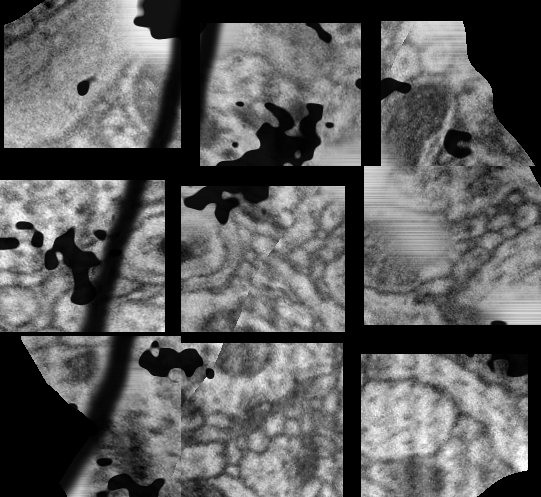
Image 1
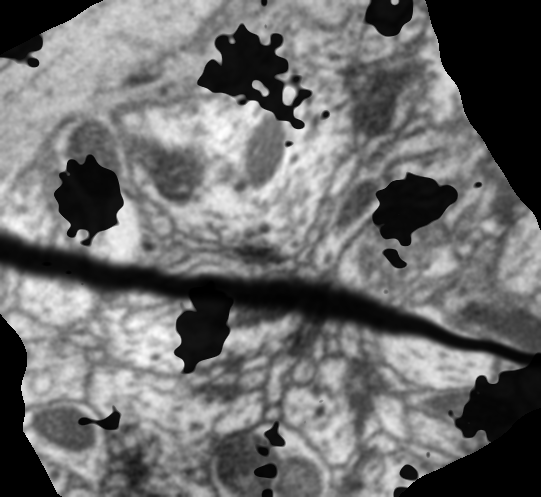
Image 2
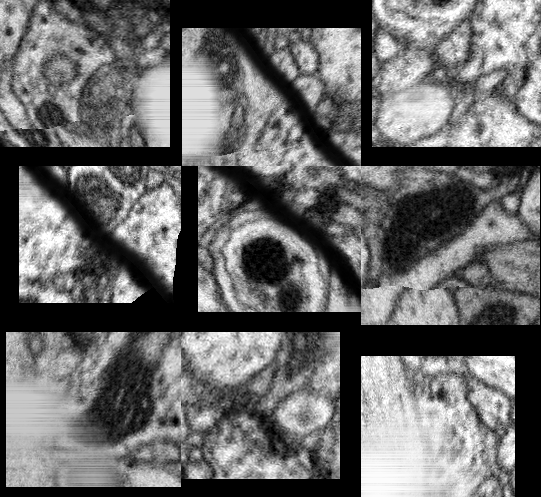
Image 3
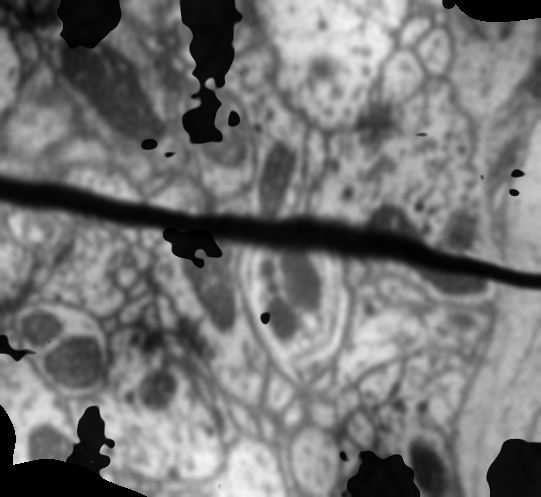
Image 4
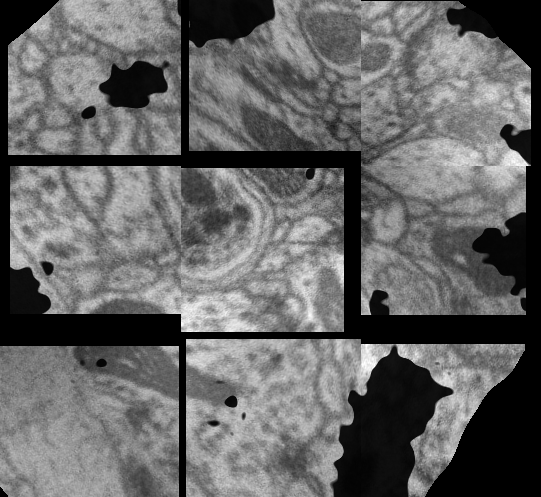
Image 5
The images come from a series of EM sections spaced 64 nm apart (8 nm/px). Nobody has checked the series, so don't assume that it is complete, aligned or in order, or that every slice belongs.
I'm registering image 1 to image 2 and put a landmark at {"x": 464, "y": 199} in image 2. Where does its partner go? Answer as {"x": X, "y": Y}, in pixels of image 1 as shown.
{"x": 460, "y": 214}

